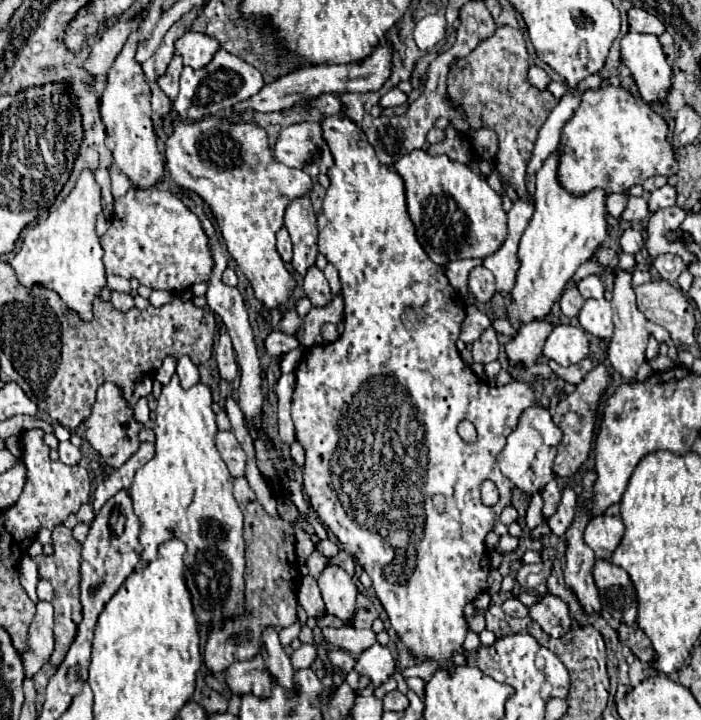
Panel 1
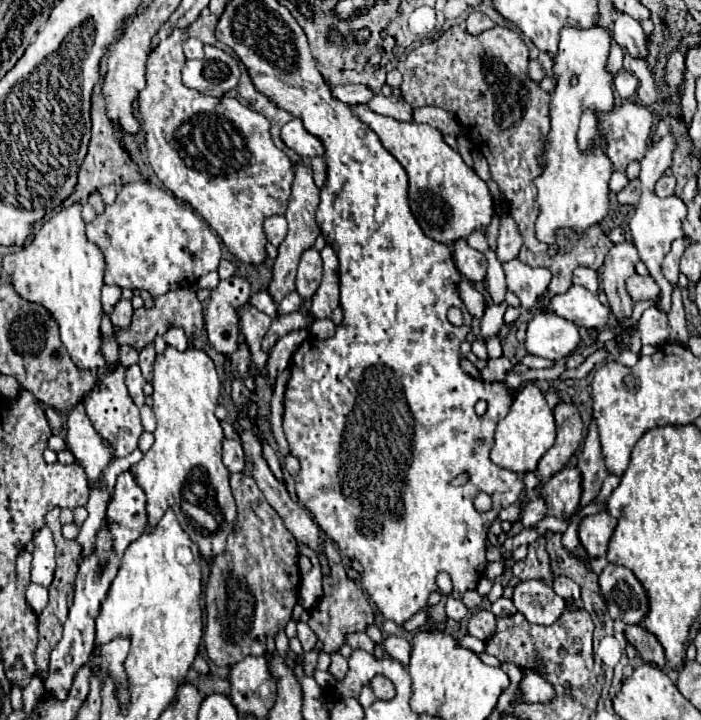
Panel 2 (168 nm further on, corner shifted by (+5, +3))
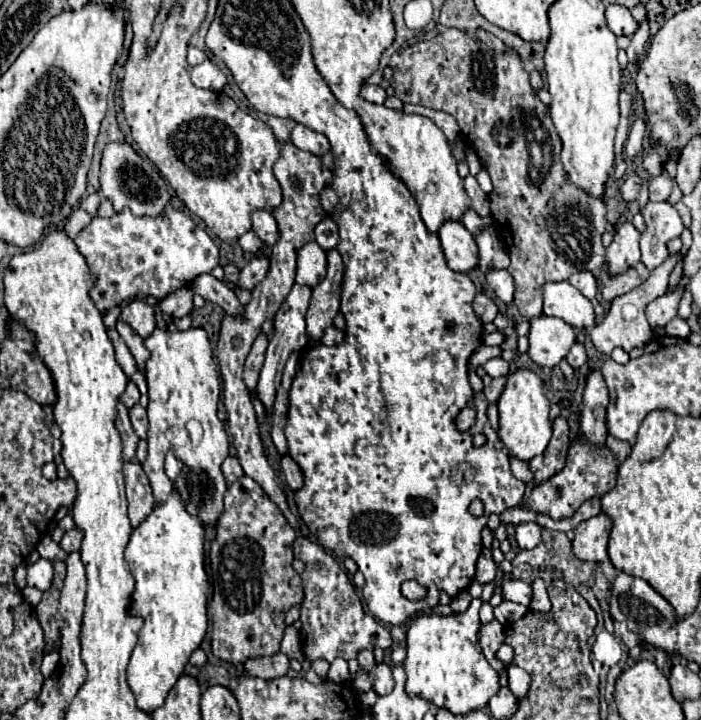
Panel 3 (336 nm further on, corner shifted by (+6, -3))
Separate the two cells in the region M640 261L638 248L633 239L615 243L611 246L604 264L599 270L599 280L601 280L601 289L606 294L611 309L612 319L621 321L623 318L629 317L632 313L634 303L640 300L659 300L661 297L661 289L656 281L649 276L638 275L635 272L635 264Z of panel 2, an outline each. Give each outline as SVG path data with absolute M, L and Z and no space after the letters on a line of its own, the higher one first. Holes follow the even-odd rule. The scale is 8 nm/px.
M633 239L611 246L599 270L601 289L606 294L612 319L621 321L632 313L635 301L626 292L626 280L634 275L635 264L640 261Z
M637 272L626 280L626 292L635 302L645 299L657 301L661 297L661 289L656 281L652 277L638 275Z

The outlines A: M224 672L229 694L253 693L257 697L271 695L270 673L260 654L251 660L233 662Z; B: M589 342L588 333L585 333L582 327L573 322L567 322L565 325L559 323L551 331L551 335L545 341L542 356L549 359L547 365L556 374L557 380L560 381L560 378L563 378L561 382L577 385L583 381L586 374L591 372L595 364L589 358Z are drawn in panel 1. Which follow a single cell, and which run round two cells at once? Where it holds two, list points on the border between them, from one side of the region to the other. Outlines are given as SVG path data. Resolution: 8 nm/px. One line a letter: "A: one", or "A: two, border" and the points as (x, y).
A: one
B: two, border (588, 357), (566, 366), (557, 363), (553, 359), (549, 359)

